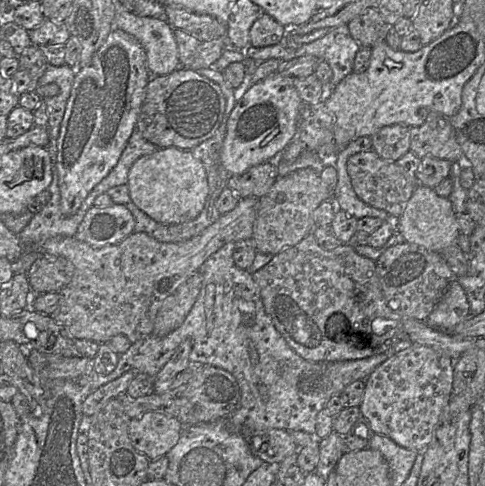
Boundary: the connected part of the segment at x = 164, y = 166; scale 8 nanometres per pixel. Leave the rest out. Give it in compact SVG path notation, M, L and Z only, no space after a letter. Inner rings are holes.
M175 147L157 149L136 160L129 171L127 186L133 203L162 224L181 224L193 220L204 208L209 192L202 162L191 151Z

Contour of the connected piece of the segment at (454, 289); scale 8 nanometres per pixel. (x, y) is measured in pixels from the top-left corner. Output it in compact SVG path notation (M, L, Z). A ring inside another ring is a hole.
M453 279L443 297L428 316L426 323L435 329L448 332L469 317L466 293L460 283Z

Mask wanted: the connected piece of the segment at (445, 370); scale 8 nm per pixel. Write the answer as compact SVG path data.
M411 345L406 349L395 352L379 365L365 379L364 397L359 406L361 416L369 422L373 433L386 436L408 450L417 453L424 452L431 443L434 431L441 423L442 414L449 402L454 363L455 360L431 347Z

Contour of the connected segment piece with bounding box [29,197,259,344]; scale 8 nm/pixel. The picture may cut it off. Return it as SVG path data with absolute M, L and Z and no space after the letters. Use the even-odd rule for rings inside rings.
M240 198L231 211L221 215L200 234L181 242L161 242L144 232L133 232L117 244L94 247L75 237L56 237L42 244L30 246L29 250L41 255L53 255L68 259L74 266L70 282L59 292L57 308L50 316L64 326L71 337L107 343L116 335L127 337L133 344L152 335L154 321L164 300L175 292L201 265L223 245L252 238L259 208L259 198Z

